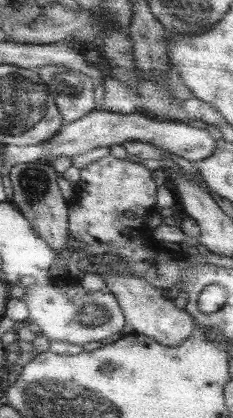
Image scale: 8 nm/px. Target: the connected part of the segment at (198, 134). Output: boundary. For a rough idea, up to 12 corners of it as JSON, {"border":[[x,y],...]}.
{"border":[[93,110],[47,143],[43,161],[143,141],[196,163],[208,130]]}

